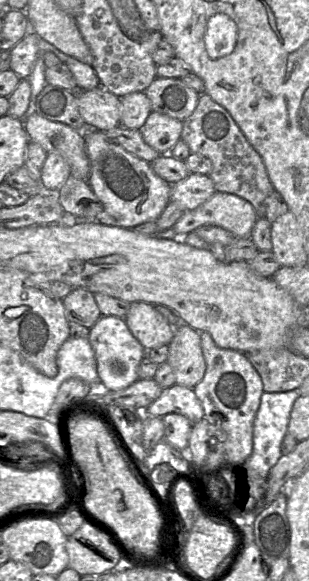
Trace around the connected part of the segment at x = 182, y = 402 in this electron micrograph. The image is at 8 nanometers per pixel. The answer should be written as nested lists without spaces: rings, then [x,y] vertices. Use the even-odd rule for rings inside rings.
[[[178,384],[165,388],[160,397],[146,410],[144,416],[163,417],[169,413],[177,413],[187,417],[192,424],[204,418],[204,409],[193,388]]]

